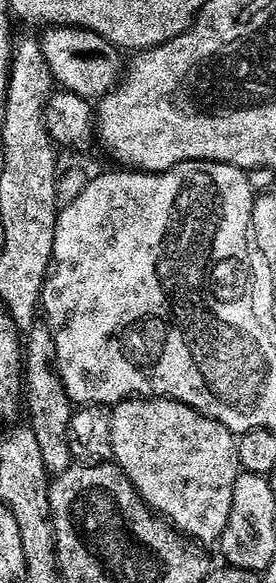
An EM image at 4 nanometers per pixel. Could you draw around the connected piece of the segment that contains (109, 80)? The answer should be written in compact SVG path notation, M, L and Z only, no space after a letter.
M48 26L39 33L46 66L50 66L53 81L61 89L73 92L92 102L115 88L122 76L121 49L96 32L75 26Z

